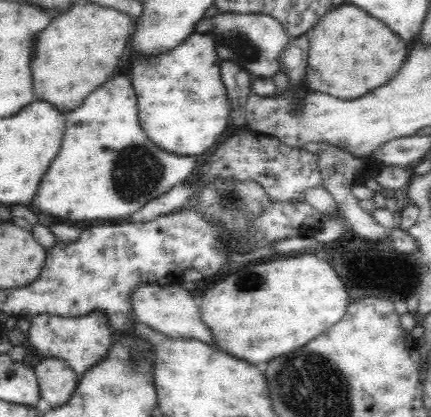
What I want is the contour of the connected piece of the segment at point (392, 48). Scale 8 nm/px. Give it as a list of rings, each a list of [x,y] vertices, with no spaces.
[[[342,4],[326,13],[307,33],[309,50],[307,54],[306,89],[314,92],[330,94],[342,100],[360,98],[386,84],[394,78],[398,70],[404,65],[409,53],[410,43],[404,41],[392,32],[384,22],[366,14],[366,10],[354,4]]]

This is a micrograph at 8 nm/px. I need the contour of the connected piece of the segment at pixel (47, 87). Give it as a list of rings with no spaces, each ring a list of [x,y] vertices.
[[[78,3],[59,12],[38,34],[32,54],[35,99],[50,102],[61,113],[82,105],[93,90],[114,77],[134,32],[134,18],[96,3]]]

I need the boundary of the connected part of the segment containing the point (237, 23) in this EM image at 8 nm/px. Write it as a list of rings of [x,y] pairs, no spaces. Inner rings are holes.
[[[217,13],[213,17],[201,18],[195,24],[195,31],[214,35],[216,53],[218,53],[220,60],[230,59],[251,72],[252,76],[264,78],[273,78],[281,70],[279,58],[290,39],[282,24],[267,14]]]

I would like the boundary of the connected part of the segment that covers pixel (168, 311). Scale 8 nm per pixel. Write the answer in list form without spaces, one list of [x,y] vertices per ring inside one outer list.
[[[181,282],[138,285],[131,292],[129,301],[138,321],[168,338],[196,338],[205,343],[212,342],[213,334],[201,319],[199,300]]]

